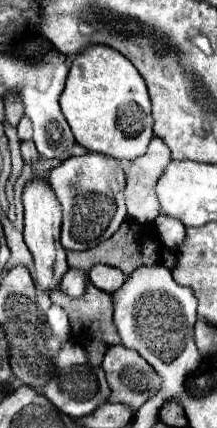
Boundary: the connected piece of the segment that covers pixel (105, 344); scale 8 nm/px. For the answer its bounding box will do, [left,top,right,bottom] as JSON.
[51,284,119,364]

